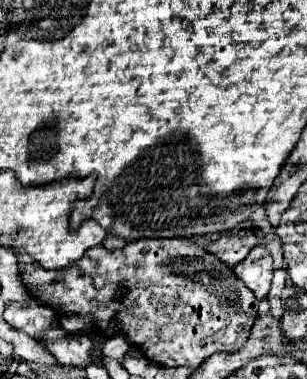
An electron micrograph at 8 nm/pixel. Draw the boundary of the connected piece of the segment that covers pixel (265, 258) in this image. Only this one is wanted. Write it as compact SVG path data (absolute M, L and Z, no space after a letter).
M255 246L243 262L239 262L235 268L235 274L249 286L257 300L267 298L271 278L273 278L273 260L271 254L263 246Z

